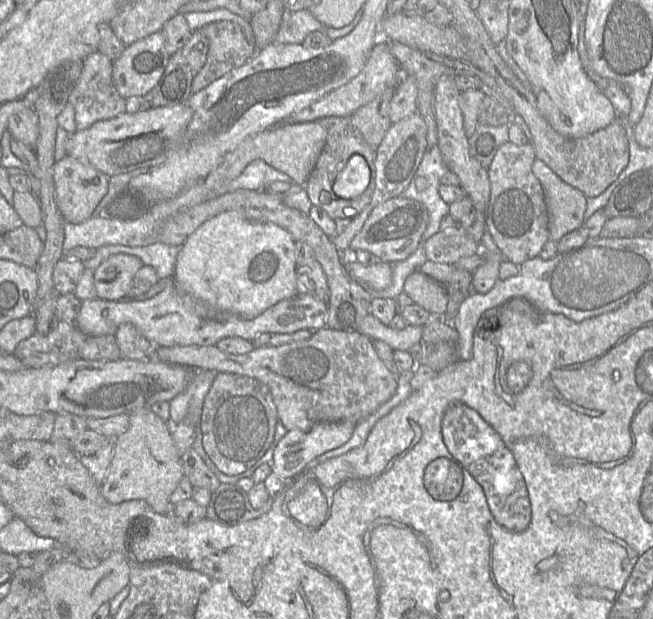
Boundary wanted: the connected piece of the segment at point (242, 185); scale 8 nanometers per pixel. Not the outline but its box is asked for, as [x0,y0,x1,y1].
[227,158,303,191]

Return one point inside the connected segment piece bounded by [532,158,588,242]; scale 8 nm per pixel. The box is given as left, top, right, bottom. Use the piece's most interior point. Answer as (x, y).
(566, 205)

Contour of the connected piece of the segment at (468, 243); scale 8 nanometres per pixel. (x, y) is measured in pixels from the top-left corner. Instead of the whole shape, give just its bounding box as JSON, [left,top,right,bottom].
[424,224,480,264]

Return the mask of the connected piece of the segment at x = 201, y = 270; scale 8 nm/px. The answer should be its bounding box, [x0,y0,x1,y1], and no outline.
[174,211,297,319]

